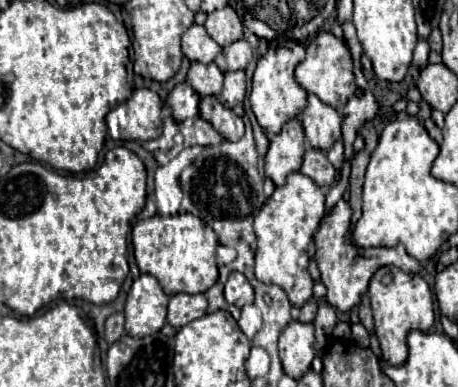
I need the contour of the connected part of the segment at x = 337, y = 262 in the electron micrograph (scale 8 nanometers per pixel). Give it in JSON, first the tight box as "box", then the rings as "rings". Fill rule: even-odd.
{"box":[316,200,420,312],"rings":[[[340,200],[332,212],[320,222],[320,228],[316,232],[316,262],[320,270],[320,280],[326,286],[326,300],[340,312],[350,312],[356,304],[360,304],[362,294],[368,290],[370,278],[374,272],[382,266],[394,264],[402,272],[408,274],[418,274],[420,272],[420,262],[414,260],[404,252],[404,248],[368,248],[360,250],[348,240],[348,230],[350,230],[350,216],[352,210],[346,200]]]}

